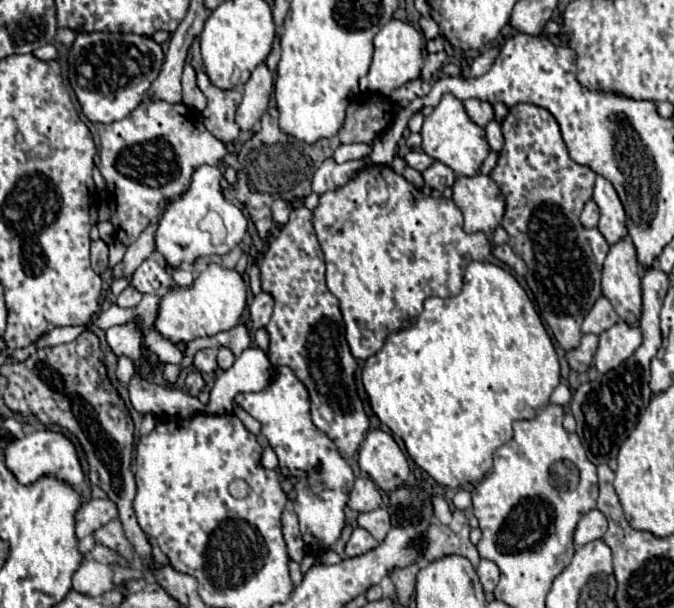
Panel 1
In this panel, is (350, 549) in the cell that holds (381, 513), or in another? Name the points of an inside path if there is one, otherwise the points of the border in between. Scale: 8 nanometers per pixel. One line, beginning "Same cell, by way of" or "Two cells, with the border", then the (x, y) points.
Two cells, with the border (359, 527), (365, 528), (365, 530), (367, 530), (367, 532), (370, 532), (380, 543)

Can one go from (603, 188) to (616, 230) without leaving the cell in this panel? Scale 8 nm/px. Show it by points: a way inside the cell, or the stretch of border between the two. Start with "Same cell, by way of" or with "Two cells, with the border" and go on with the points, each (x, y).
Same cell, by way of (599, 192), (614, 220)

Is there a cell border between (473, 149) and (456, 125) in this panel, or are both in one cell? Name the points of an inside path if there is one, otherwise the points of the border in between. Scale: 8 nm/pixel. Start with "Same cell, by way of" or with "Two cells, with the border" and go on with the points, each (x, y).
Same cell, by way of (463, 133)

